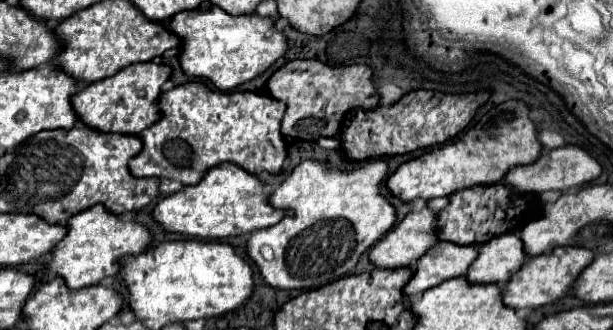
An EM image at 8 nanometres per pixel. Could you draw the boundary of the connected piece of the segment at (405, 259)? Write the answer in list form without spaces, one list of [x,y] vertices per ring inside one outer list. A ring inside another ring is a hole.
[[[425,206],[419,212],[409,212],[391,232],[387,232],[369,252],[369,260],[379,268],[403,268],[415,264],[431,246],[437,244],[437,212]]]

